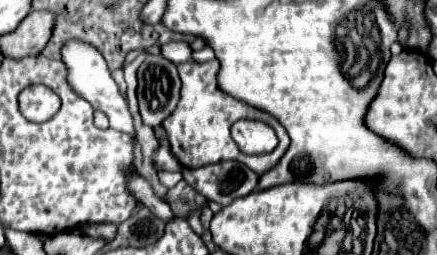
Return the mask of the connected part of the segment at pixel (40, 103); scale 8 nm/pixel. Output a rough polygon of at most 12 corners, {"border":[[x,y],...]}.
{"border":[[42,84],[22,90],[22,115],[35,123],[52,119],[60,97]]}

